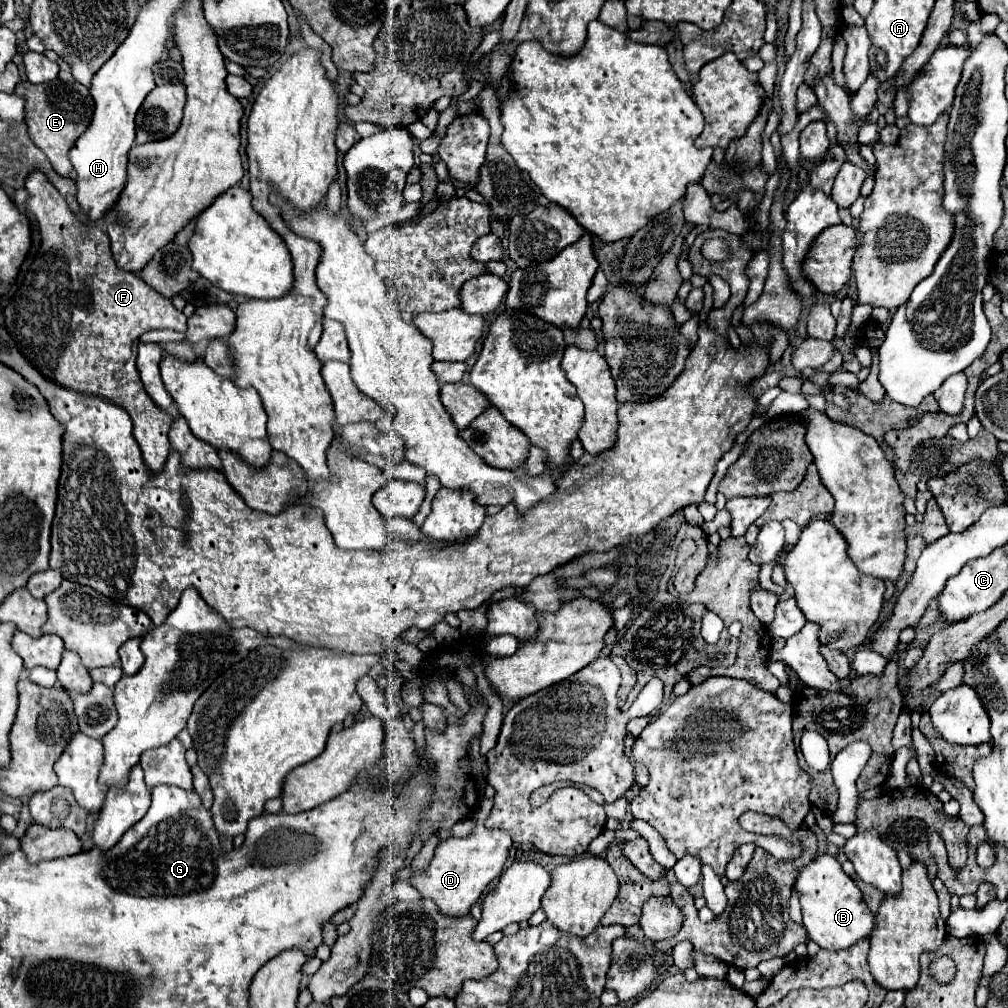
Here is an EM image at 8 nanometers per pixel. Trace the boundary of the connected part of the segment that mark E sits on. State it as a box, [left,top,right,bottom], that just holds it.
[15,79,93,177]

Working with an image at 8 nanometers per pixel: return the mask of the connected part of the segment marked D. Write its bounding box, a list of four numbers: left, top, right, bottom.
[411,799,513,917]

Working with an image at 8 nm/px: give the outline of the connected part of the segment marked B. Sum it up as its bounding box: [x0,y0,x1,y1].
[795,855,875,949]

